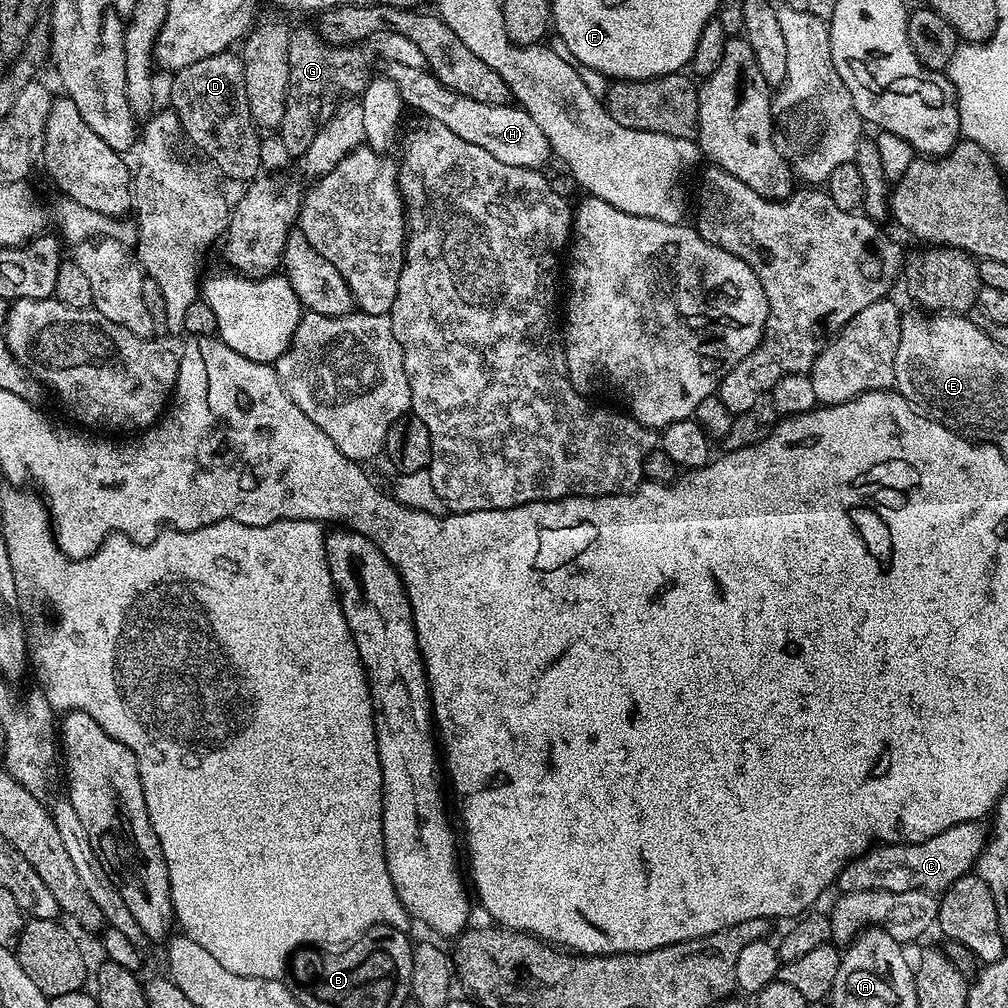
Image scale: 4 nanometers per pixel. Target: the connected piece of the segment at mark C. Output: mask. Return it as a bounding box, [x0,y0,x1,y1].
[838,820,985,894]

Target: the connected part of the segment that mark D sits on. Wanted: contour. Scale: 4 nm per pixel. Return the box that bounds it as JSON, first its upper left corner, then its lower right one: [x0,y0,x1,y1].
[171,51,261,182]

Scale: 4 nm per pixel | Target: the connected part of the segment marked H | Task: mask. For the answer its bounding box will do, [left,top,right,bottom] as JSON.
[386,62,553,170]

